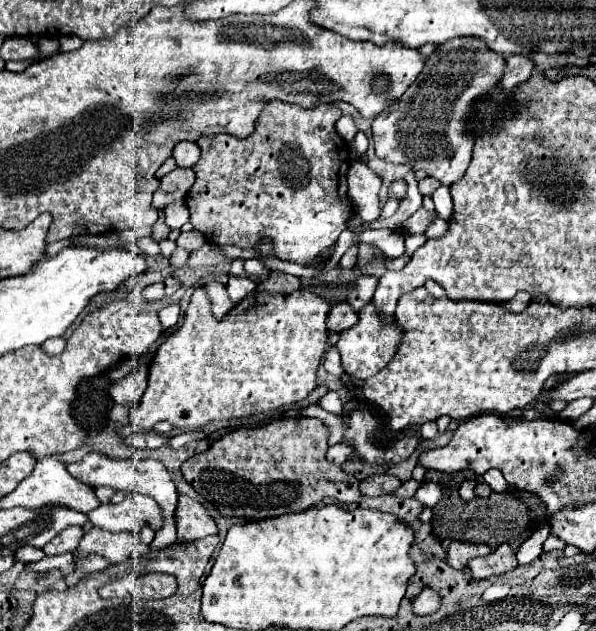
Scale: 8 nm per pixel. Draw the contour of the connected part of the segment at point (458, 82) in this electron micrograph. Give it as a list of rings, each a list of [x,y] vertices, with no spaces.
[[[455,38],[441,44],[429,58],[407,92],[373,120],[373,142],[379,158],[393,164],[407,164],[435,176],[441,184],[451,186],[463,178],[471,162],[473,136],[467,116],[473,102],[491,92],[505,68],[505,58],[491,52],[481,40]]]

